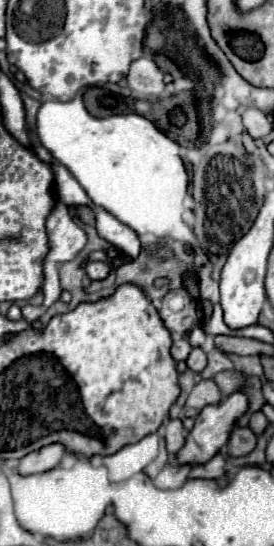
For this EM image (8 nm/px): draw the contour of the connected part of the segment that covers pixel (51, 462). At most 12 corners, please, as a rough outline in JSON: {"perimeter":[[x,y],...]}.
{"perimeter":[[47,445],[19,461],[19,475],[51,471],[59,465],[63,445]]}

